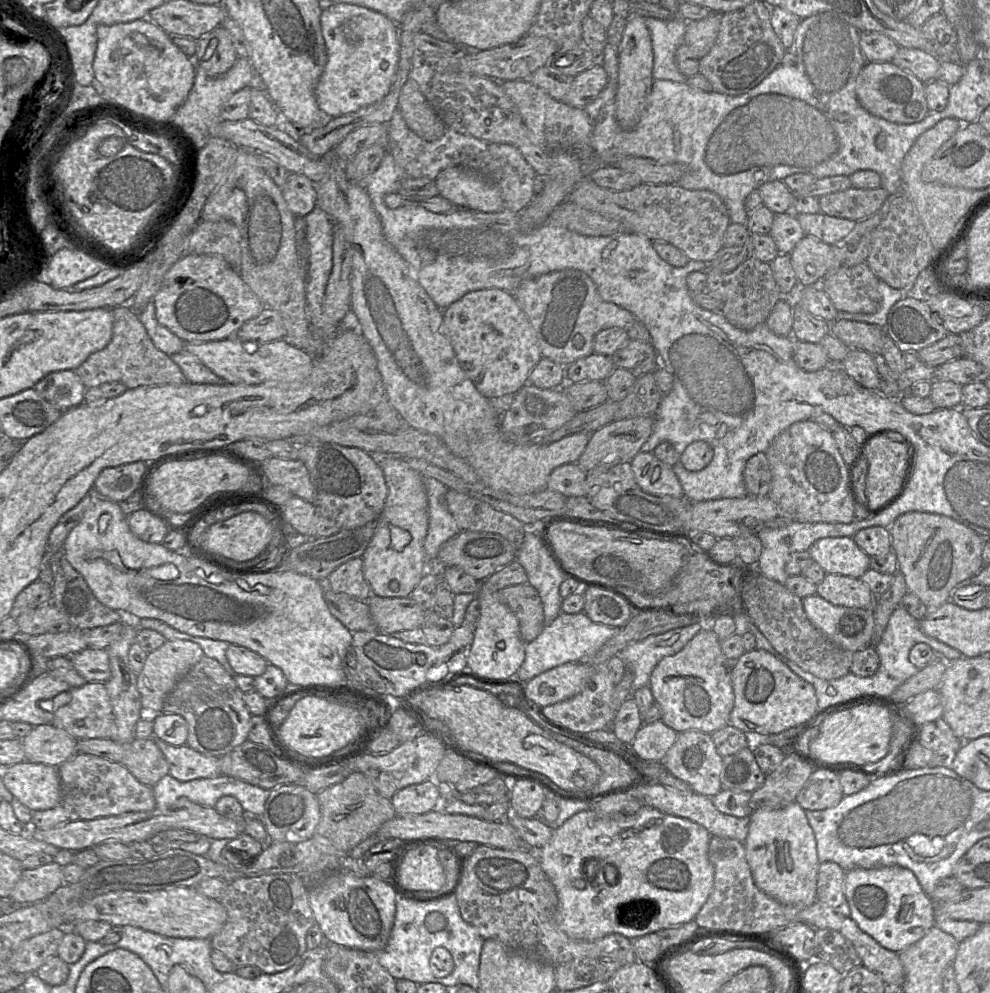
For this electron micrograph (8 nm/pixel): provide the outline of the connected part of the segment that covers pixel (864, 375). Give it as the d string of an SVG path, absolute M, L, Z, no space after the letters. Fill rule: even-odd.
M850 349L841 366L858 384L870 390L878 390L880 378L871 354Z

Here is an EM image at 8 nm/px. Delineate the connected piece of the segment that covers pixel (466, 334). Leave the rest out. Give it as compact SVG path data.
M490 288L466 293L443 310L443 325L466 376L487 399L514 395L529 381L529 374L542 358L536 332L512 293Z

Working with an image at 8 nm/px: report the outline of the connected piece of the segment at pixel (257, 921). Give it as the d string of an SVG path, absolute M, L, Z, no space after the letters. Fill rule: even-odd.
M265 874L257 877L244 877L236 879L229 882L228 888L221 897L220 902L225 906L228 913L228 918L221 931L211 938L211 944L213 949L220 951L226 957L228 957L234 963L236 968L256 966L265 974L279 973L292 967L308 949L306 945L306 934L309 928L312 927L316 922L313 911L309 904L308 890L301 876L298 874Z

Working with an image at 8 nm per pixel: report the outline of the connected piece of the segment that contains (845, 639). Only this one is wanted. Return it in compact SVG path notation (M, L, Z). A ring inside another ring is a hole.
M816 594L803 598L802 604L812 625L839 648L855 653L871 646L872 609L836 606Z

